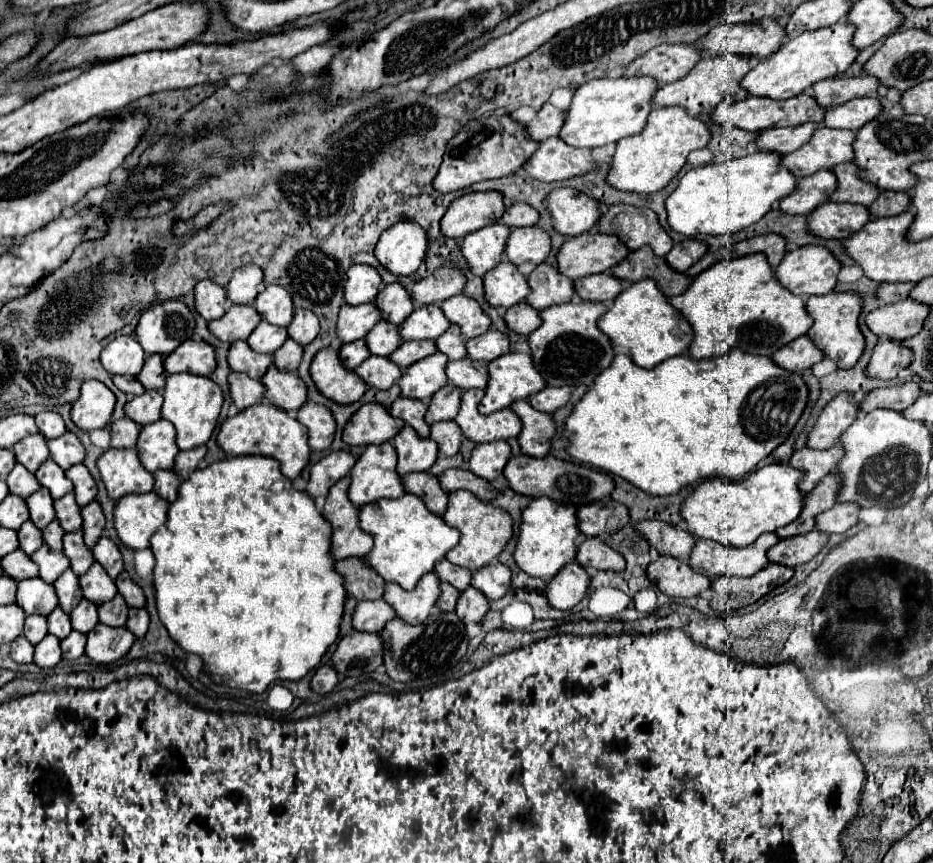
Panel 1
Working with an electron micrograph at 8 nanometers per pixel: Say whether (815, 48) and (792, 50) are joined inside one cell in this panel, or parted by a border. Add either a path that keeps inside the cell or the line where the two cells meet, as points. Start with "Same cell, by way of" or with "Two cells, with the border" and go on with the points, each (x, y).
Same cell, by way of (802, 49)

